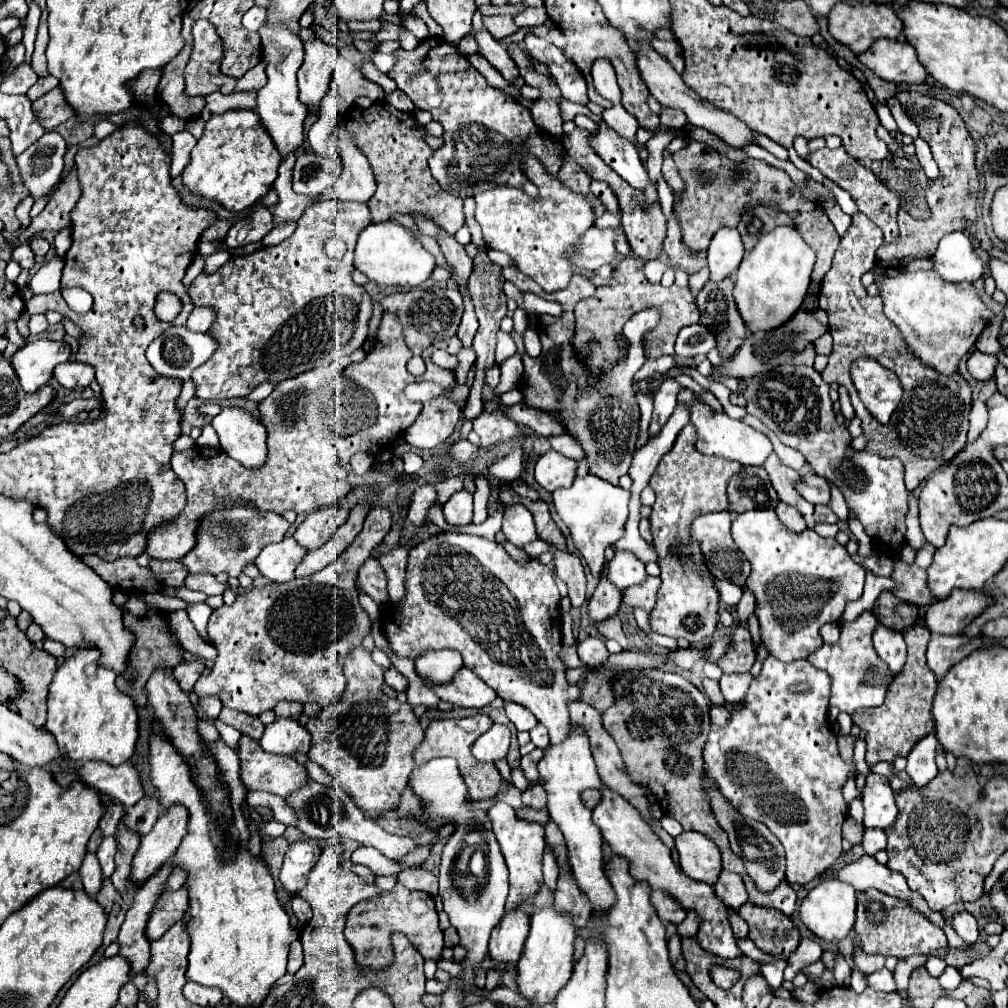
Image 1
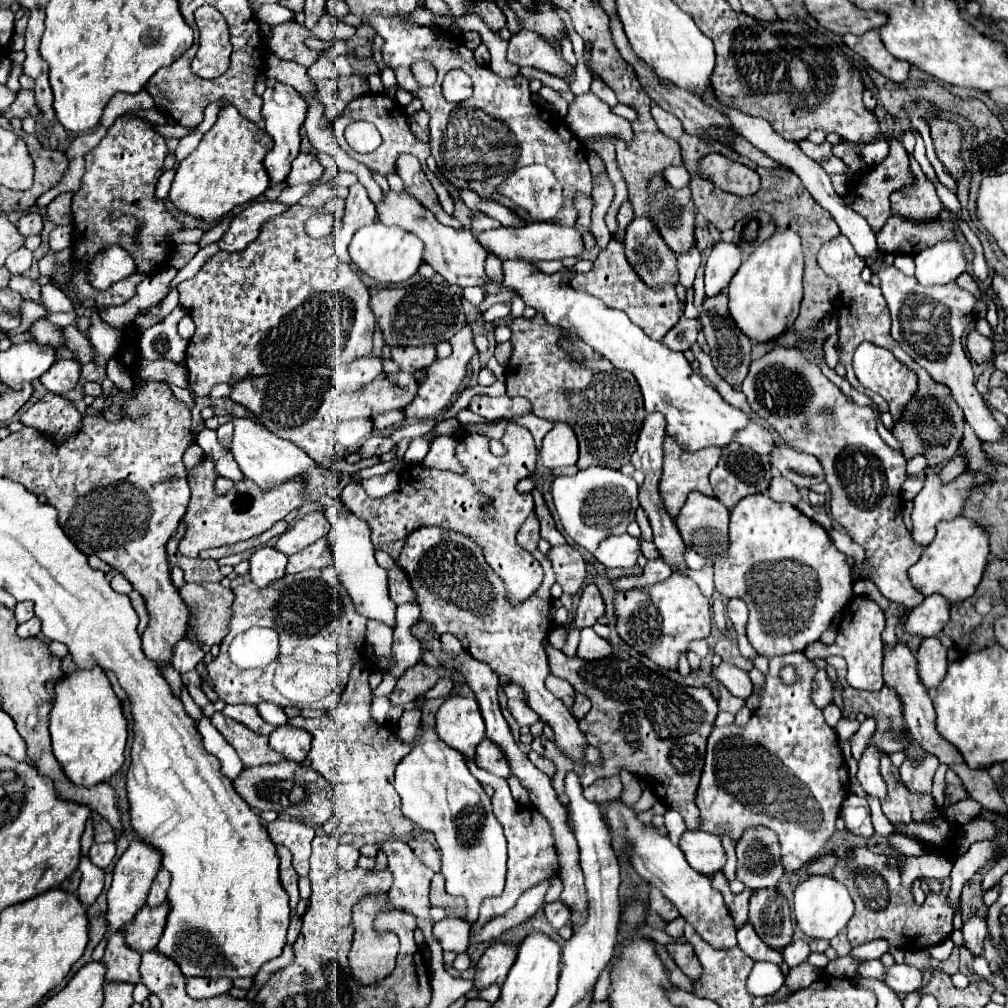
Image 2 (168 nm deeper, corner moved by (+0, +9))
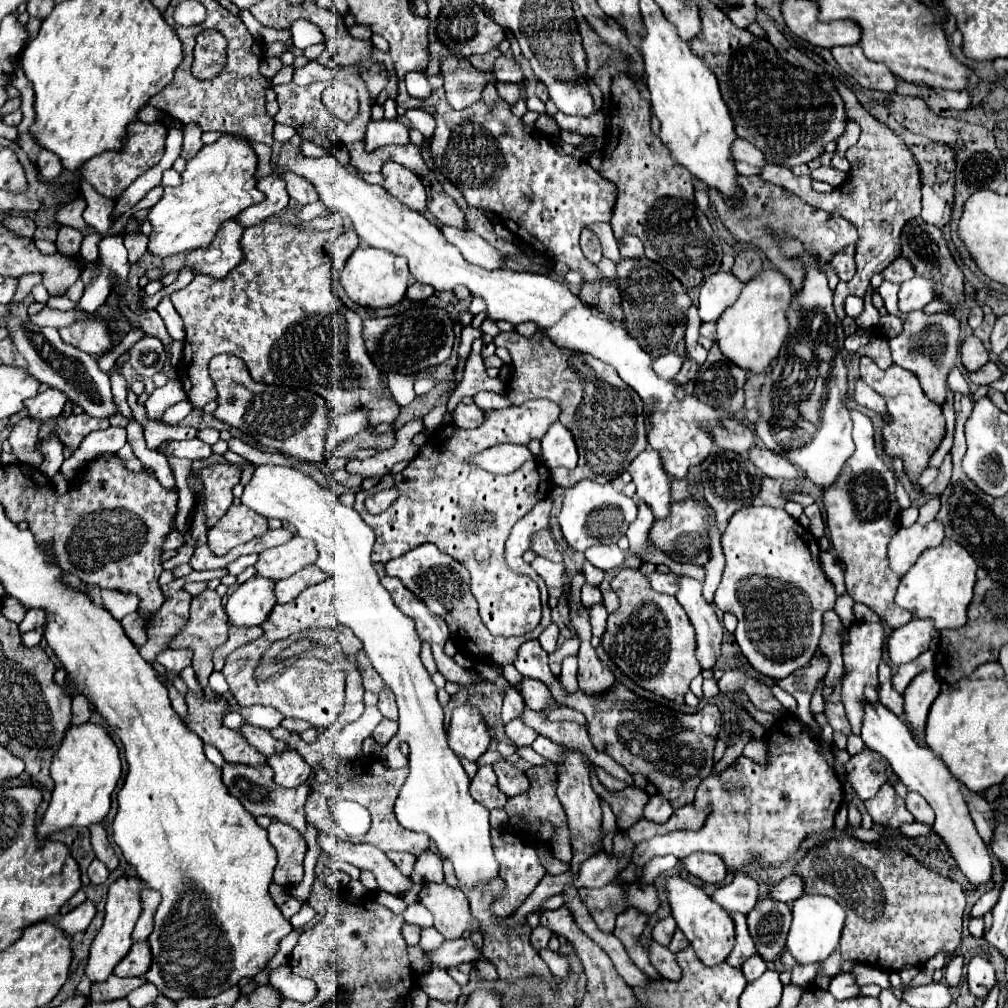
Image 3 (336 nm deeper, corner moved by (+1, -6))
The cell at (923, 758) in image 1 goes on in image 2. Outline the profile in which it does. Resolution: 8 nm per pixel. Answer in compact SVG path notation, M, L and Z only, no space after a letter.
M928 755L924 759L924 763L918 767L912 767L910 761L904 761L900 767L902 783L912 793L930 793L932 791L932 777L934 777L934 771L938 765L940 765L938 759L934 759L932 755Z

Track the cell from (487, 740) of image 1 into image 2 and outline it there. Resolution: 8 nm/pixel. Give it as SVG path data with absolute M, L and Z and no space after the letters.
M484 739L476 749L476 765L502 779L510 777L510 765L508 765L502 749L498 749L498 745L494 745L488 739Z

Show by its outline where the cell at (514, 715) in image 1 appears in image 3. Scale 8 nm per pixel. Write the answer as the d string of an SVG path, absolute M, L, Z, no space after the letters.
M513 718L511 722L507 722L505 724L505 732L517 746L527 746L537 738L537 732L533 728L525 726L519 718Z

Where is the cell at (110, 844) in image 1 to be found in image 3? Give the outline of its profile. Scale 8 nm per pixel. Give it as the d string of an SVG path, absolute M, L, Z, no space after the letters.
M93 860L89 866L89 878L91 878L91 884L103 884L109 878L107 866L99 860Z

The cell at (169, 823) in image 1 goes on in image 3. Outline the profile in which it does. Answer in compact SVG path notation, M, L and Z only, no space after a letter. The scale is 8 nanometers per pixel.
M121 876L117 878L111 886L109 886L109 894L107 894L107 906L105 906L105 920L103 926L99 930L99 934L95 936L93 944L91 944L91 952L89 952L89 962L87 962L87 978L91 982L101 982L107 980L107 976L113 972L115 964L129 952L131 944L133 944L133 928L137 918L141 916L141 890L143 890L143 882L137 876Z

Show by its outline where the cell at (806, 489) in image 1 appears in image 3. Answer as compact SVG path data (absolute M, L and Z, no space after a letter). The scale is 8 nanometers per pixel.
M759 446L749 450L749 460L753 460L753 464L767 478L775 478L775 480L781 480L781 482L791 482L799 476L799 468L793 466L787 458L775 454L771 450L763 450Z

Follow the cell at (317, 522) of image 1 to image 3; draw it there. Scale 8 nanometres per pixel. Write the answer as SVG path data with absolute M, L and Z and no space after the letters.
M293 536L287 544L261 552L255 568L259 576L283 580L299 572L301 568L313 564L315 560L317 560L317 546L313 544L313 540Z

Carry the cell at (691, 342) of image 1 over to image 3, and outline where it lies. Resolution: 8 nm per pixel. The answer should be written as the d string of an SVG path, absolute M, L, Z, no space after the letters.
M673 350L673 352L667 352L667 354L659 356L659 358L653 362L653 368L655 368L655 372L657 372L659 376L675 378L677 372L681 370L681 366L683 366L683 360L685 360L685 358L683 358L677 350Z

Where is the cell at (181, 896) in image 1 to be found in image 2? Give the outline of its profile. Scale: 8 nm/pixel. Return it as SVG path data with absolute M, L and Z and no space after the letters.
M168 903L160 905L160 907L148 907L144 905L134 921L130 925L126 925L124 929L124 941L130 949L144 953L156 947L156 943L160 941L162 929L166 925L166 915L168 915Z

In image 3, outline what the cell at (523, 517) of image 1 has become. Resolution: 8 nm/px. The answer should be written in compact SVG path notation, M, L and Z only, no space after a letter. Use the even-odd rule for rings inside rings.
M529 400L521 406L487 412L485 424L475 430L463 430L457 426L437 430L403 472L385 476L369 492L357 492L353 508L377 536L371 560L387 564L417 544L433 542L445 554L465 564L471 572L471 590L479 602L483 624L491 634L523 636L531 632L542 615L539 588L531 578L515 574L507 568L503 550L513 524L521 520L537 500L549 496L553 486L551 474L543 464L529 460L517 472L497 476L473 464L471 456L501 442L527 444L531 440L539 440L557 418L557 404L549 400ZM389 488L395 488L399 498L385 512L369 514L365 510L365 498Z

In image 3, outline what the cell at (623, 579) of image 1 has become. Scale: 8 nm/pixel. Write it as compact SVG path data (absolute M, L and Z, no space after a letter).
M607 544L607 546L595 546L595 548L589 548L585 552L585 558L599 570L603 572L609 572L609 570L615 570L615 568L621 568L623 560L625 560L625 554L623 550L619 550L617 544Z

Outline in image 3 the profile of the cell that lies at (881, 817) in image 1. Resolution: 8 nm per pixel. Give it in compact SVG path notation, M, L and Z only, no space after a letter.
M865 748L857 756L853 756L845 768L847 768L849 782L853 784L853 788L861 800L875 798L879 788L893 774L887 760L879 752L873 752L869 748Z

